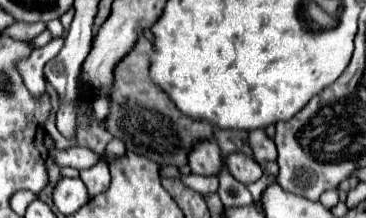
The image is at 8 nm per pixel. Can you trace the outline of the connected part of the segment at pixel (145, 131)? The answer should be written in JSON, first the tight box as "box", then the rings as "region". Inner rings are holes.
{"box":[106,38,212,166],"region":[[[140,38],[134,50],[114,68],[114,88],[110,94],[106,128],[124,140],[126,150],[130,152],[142,154],[158,164],[186,166],[192,144],[202,138],[212,138],[212,126],[204,120],[190,120],[190,116],[178,112],[176,104],[170,102],[166,92],[162,92],[162,88],[150,80],[150,56],[152,42],[148,38]]]}

